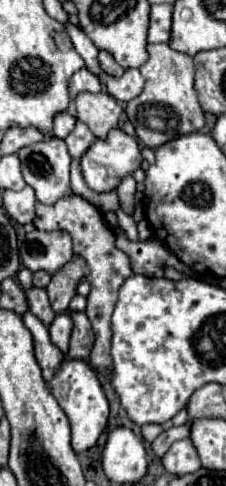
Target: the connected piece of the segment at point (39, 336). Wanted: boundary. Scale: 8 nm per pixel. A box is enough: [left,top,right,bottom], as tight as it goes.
[22,312,64,382]

